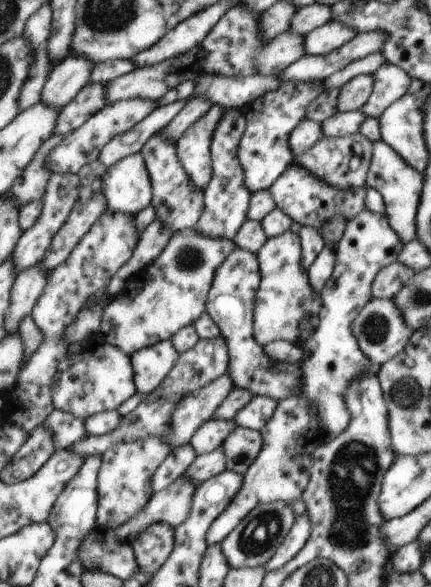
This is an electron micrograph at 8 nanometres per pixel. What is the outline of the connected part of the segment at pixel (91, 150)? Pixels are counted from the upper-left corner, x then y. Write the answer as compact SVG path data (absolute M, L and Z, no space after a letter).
M131 98L116 101L101 108L91 116L80 128L73 130L65 136L56 148L47 156L47 167L52 173L76 173L87 164L99 158L101 150L115 137L133 126L136 126L146 116L156 109L157 101L143 98Z

